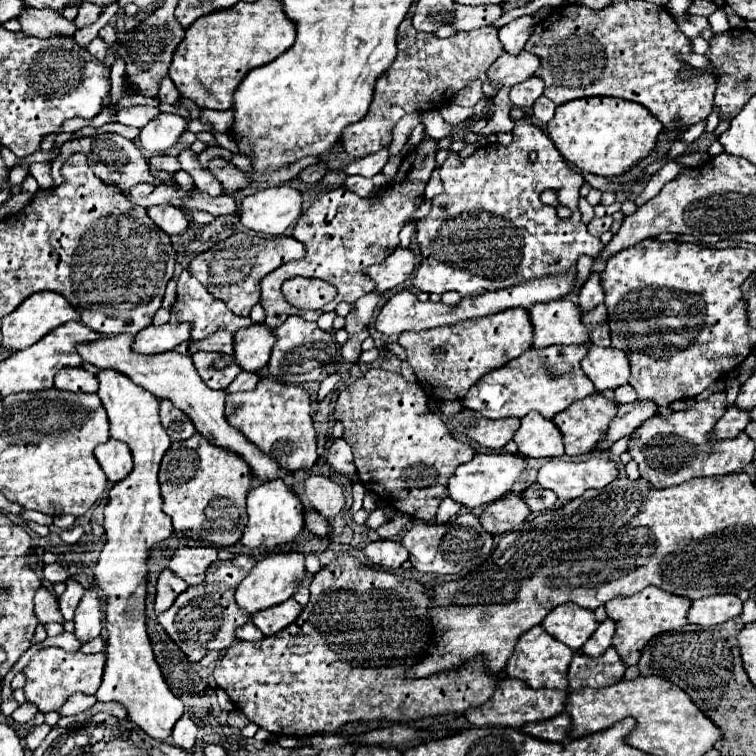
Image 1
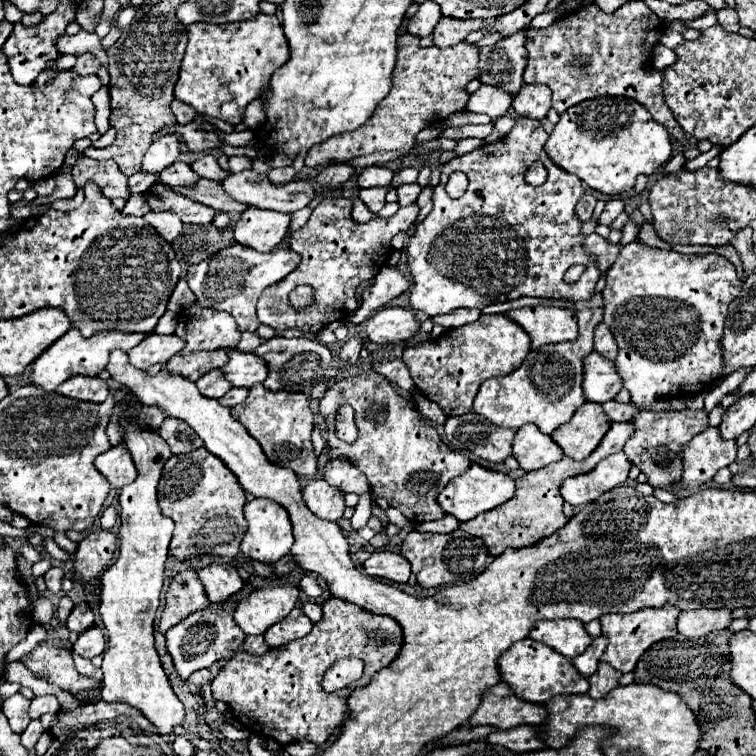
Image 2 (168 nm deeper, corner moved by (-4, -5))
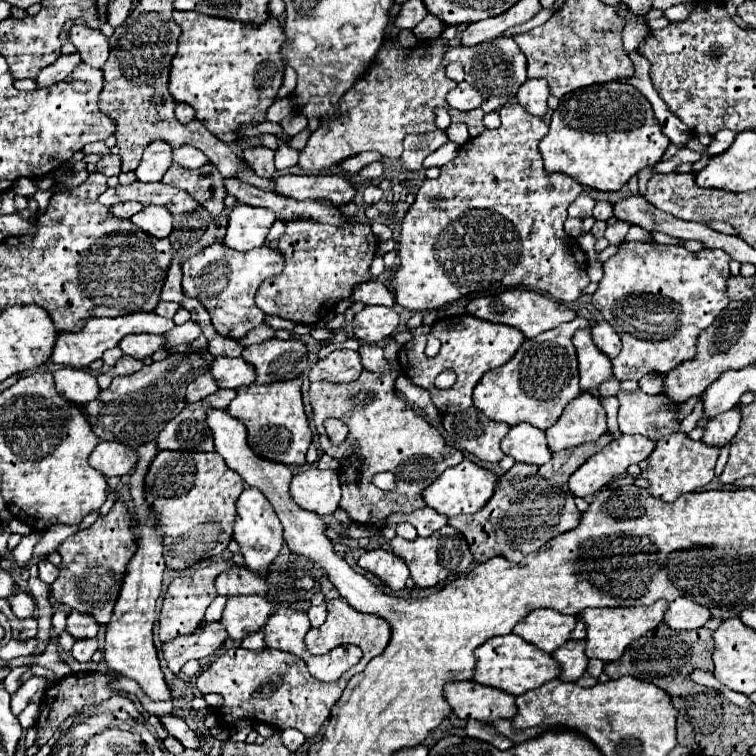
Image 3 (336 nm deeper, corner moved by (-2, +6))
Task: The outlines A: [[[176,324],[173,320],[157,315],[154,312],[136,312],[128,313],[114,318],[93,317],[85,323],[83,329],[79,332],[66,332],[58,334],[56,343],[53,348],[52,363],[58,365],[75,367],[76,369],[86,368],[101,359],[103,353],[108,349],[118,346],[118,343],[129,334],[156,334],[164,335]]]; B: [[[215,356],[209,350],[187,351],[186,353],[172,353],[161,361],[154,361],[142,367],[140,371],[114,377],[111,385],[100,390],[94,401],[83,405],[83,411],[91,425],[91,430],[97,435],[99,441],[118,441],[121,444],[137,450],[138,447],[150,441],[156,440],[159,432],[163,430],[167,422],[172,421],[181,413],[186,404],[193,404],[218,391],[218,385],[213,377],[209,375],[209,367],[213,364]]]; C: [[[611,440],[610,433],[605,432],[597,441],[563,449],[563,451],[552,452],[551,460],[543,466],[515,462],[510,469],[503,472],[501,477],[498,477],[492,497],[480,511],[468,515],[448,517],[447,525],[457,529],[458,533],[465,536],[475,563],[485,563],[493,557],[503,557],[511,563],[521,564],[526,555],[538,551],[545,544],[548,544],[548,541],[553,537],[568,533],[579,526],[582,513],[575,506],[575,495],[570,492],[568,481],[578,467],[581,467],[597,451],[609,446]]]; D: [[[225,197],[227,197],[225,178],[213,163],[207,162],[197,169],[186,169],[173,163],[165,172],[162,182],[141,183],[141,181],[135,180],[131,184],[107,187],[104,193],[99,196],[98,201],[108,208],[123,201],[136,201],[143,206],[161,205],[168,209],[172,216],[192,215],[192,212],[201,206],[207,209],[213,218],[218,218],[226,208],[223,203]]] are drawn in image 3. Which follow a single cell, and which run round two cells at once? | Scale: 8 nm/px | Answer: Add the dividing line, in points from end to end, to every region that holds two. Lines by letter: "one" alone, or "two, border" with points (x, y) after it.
A: one
B: two, border (208, 372), (197, 376), (186, 386), (184, 394), (186, 403)
C: one
D: two, border (162, 182), (184, 190), (200, 205)

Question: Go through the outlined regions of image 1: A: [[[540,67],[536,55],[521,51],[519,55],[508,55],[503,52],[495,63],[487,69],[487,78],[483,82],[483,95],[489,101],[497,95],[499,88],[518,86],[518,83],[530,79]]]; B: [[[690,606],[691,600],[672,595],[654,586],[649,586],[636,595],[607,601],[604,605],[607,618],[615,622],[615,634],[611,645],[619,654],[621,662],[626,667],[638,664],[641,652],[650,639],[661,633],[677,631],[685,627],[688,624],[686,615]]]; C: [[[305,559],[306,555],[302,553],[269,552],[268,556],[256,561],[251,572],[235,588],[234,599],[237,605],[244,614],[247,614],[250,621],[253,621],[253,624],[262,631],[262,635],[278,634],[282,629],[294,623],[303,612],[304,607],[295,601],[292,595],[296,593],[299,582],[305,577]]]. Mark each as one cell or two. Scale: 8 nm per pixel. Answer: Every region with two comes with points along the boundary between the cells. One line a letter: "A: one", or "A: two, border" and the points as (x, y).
A: one
B: one
C: two, border (291, 598), (277, 605), (259, 610), (249, 617)

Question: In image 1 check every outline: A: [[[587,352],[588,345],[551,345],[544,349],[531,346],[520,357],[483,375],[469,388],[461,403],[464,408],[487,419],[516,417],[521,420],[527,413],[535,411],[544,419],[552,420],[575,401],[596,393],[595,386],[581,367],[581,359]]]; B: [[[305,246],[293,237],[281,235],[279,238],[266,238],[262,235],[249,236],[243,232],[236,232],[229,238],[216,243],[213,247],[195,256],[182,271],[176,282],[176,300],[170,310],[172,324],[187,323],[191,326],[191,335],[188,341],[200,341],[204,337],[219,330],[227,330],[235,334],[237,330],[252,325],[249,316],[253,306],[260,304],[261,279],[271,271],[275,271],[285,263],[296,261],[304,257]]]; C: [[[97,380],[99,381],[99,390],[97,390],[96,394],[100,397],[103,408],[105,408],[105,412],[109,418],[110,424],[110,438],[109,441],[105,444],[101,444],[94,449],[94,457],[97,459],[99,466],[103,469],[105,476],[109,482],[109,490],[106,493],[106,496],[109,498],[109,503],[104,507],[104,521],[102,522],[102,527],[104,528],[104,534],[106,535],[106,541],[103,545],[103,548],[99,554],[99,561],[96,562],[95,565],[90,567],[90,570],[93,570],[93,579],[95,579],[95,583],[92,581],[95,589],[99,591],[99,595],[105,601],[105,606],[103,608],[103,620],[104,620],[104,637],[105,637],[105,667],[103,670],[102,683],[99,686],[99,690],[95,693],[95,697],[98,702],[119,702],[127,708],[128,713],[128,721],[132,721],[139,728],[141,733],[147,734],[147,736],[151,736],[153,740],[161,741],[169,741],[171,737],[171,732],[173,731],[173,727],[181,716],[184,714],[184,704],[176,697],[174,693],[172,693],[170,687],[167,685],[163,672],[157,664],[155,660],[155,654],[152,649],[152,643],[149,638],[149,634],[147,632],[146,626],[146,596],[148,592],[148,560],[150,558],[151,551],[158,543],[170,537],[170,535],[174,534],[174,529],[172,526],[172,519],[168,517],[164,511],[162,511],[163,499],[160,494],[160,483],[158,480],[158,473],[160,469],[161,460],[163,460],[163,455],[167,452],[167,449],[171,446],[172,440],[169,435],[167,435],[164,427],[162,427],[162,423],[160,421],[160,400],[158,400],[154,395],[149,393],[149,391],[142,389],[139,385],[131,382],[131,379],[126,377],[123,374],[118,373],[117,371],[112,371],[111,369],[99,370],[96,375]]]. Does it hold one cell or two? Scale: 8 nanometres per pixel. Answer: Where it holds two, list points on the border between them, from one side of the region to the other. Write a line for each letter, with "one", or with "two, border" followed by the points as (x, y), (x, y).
A: one
B: two, border (187, 267), (188, 271), (214, 298), (217, 298), (237, 315), (247, 316)
C: two, border (110, 438), (121, 440), (128, 447), (133, 464), (128, 474), (109, 485)

